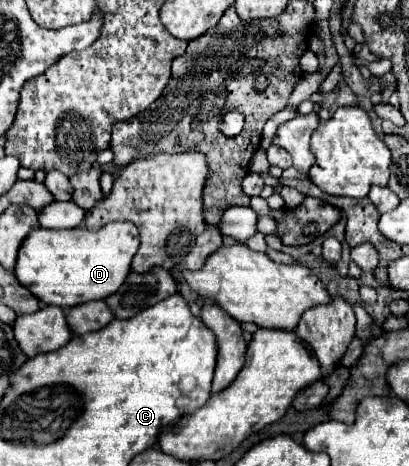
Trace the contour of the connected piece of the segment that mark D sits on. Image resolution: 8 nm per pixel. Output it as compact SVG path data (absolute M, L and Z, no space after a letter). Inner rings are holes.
M116 221L108 223L106 227L100 227L98 231L90 231L86 227L76 227L76 229L34 229L30 235L22 241L20 251L18 251L18 261L16 261L16 279L40 301L46 305L58 305L62 309L96 301L96 299L106 299L108 295L116 293L124 279L130 273L130 263L134 253L138 251L138 229L134 223L128 221Z

